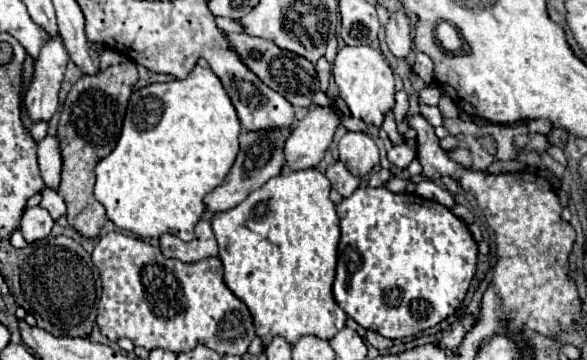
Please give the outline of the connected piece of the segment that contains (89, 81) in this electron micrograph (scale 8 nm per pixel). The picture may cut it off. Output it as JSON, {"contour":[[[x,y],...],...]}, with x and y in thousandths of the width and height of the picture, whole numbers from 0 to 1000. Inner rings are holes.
{"contour":[[[227,169],[189,181],[182,197],[169,208],[141,208],[118,253],[104,336],[101,336],[101,397],[104,397],[104,436],[107,436],[107,475],[104,475],[104,519],[101,542],[114,564],[114,614],[124,625],[141,658],[165,658],[172,631],[179,625],[179,581],[158,547],[162,514],[162,458],[169,442],[182,436],[206,375],[210,325],[216,303],[216,281],[227,258],[230,231],[237,225],[233,181]]]}

